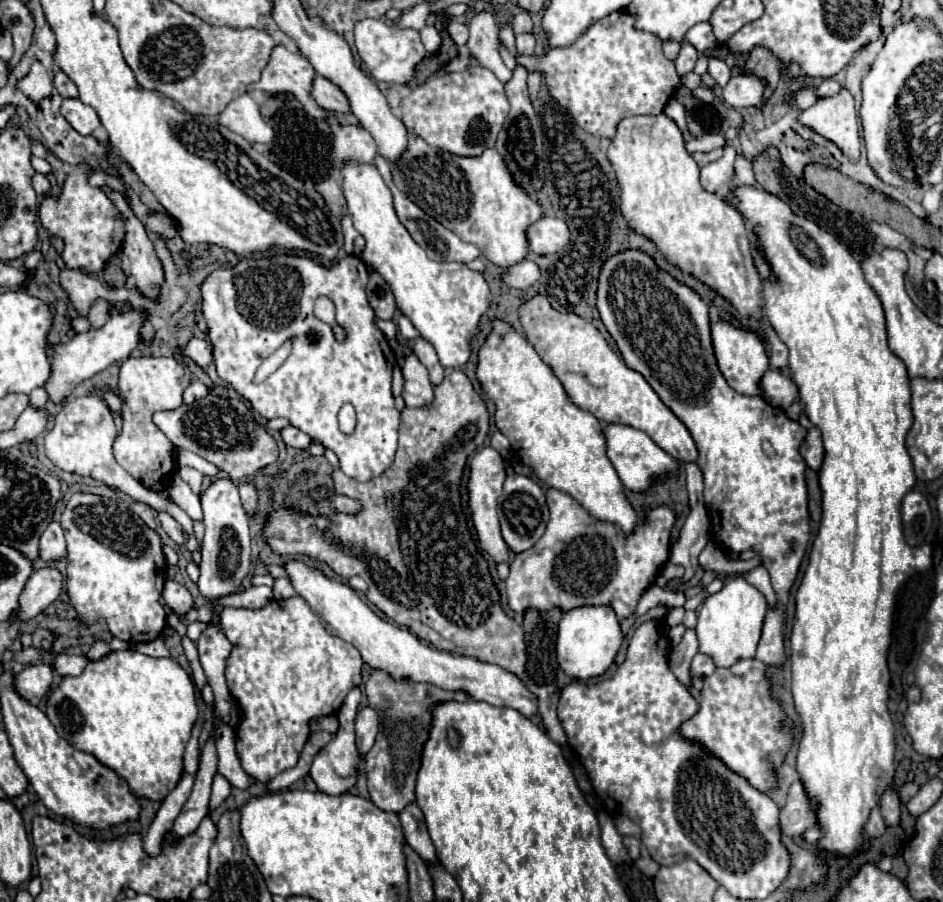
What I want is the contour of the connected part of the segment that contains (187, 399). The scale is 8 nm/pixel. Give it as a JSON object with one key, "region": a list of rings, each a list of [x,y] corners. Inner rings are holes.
{"region":[[[191,381],[189,383],[189,387],[183,391],[183,403],[193,403],[195,399],[201,399],[201,397],[205,397],[209,393],[209,389],[203,385],[203,383],[199,383],[199,381]]]}

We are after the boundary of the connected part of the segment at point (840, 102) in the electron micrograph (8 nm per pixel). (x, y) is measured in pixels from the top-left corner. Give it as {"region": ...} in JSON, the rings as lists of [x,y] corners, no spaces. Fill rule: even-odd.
{"region":[[[841,89],[831,99],[819,99],[815,107],[805,109],[799,121],[825,139],[833,141],[851,161],[859,159],[859,125],[853,95]]]}

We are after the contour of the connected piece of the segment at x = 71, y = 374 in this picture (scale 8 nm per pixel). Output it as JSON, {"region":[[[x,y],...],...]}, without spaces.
{"region":[[[131,309],[129,313],[113,315],[105,323],[105,327],[101,327],[97,331],[79,333],[73,339],[69,339],[67,343],[57,343],[57,345],[47,343],[47,357],[49,357],[49,363],[51,363],[51,377],[45,383],[45,391],[47,391],[49,399],[55,405],[61,405],[79,383],[83,383],[83,381],[91,379],[93,375],[101,373],[111,363],[127,359],[131,355],[131,351],[139,347],[139,329],[143,325],[143,317],[145,317],[143,311]]]}

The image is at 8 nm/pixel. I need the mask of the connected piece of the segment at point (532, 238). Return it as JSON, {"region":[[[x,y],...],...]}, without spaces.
{"region":[[[543,217],[529,227],[529,249],[539,255],[551,255],[563,251],[569,237],[569,227],[563,219]]]}

